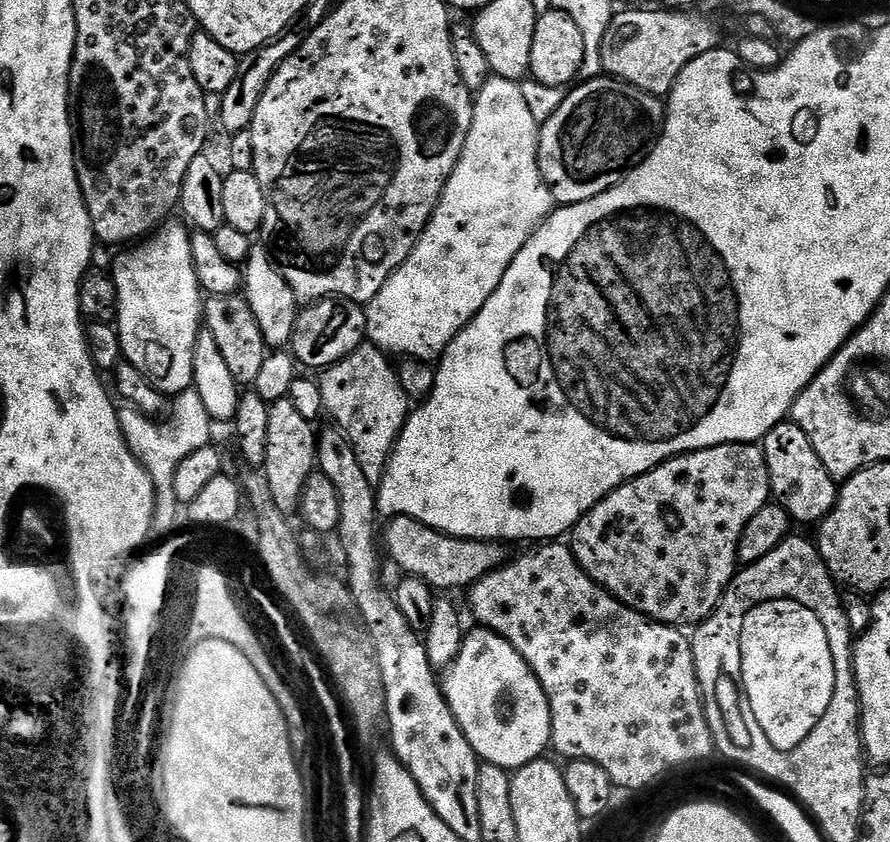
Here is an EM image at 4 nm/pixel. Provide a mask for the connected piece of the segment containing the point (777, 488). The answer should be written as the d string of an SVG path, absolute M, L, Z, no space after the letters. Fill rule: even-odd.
M785 422L774 426L774 430L764 436L762 447L775 503L782 505L797 525L819 525L836 504L838 484L828 473L826 466L822 466L822 458L814 454L810 438L802 434L797 424Z

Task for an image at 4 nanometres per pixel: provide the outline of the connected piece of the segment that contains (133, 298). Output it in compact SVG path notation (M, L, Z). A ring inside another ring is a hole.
M165 223L135 246L121 251L124 253L117 260L115 257L111 261L110 271L118 286L118 310L114 327L119 333L123 359L133 364L157 392L175 398L192 388L194 346L202 330L202 293L198 274L194 274L189 229L183 223L172 223Z

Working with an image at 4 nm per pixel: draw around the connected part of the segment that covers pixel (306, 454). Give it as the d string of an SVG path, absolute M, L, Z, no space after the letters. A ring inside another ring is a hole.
M292 398L273 400L270 404L270 438L266 446L266 458L262 465L264 477L270 482L270 494L274 494L274 502L278 502L278 510L285 514L295 513L300 506L300 495L306 482L312 476L316 463L316 438L317 429L312 429L312 424L300 413L298 405Z

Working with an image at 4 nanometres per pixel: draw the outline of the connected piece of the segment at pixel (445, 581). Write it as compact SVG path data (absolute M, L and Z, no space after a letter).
M393 516L382 528L382 548L404 571L405 577L421 580L433 590L461 588L467 590L483 576L506 563L505 545L494 540L463 540L435 532L409 516Z

